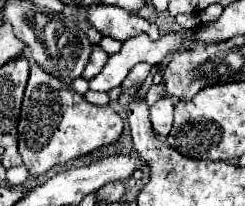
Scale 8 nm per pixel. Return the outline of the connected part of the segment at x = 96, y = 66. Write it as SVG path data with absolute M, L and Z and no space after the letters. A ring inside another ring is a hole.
M95 45L95 47L93 47L93 53L91 53L91 61L89 61L89 65L85 67L85 71L83 71L81 77L89 81L93 75L97 75L97 71L103 69L103 63L107 61L107 57L109 57L109 55L107 55L101 47Z

